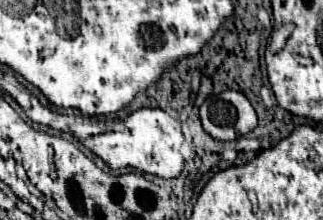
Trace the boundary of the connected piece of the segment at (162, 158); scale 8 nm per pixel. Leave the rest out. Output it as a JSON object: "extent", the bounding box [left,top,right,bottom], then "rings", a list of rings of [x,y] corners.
{"extent":[82,108,184,178],"rings":[[[138,108],[128,114],[124,120],[108,122],[108,130],[88,136],[82,144],[100,156],[112,170],[120,168],[136,168],[146,174],[154,174],[160,178],[176,178],[184,168],[184,158],[180,154],[184,136],[180,122],[172,118],[162,108]]]}

